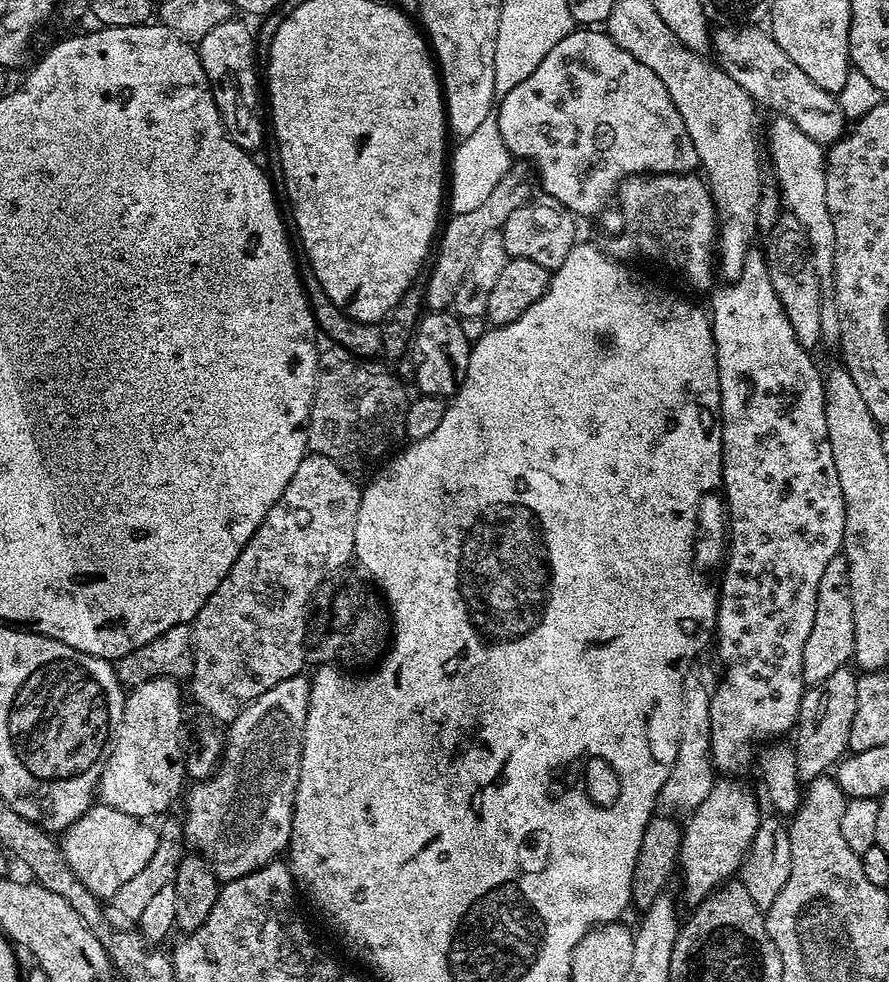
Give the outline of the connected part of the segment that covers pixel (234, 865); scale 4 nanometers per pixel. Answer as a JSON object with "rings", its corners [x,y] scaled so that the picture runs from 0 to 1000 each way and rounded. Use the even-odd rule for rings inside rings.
{"rings":[[[342,686],[322,690],[322,695],[313,695],[308,703],[299,703],[299,707],[276,719],[268,731],[255,738],[252,768],[243,785],[233,794],[217,797],[210,803],[205,830],[207,854],[220,863],[217,865],[234,877],[238,889],[249,898],[289,888],[325,863],[350,698],[350,691]]]}

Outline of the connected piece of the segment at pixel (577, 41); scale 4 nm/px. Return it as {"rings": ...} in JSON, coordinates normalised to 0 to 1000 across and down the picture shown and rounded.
{"rings":[[[646,31],[610,63],[605,63],[605,68],[596,79],[587,79],[578,92],[566,95],[560,102],[560,115],[557,117],[560,124],[560,132],[565,132],[565,145],[569,145],[573,155],[582,164],[595,163],[603,170],[603,175],[607,178],[607,187],[612,190],[611,199],[620,202],[634,212],[639,213],[645,220],[656,222],[656,220],[670,220],[684,208],[684,203],[690,203],[691,197],[696,192],[697,186],[705,180],[721,177],[741,177],[744,175],[758,175],[762,177],[778,177],[784,174],[787,162],[785,153],[781,153],[781,145],[776,145],[776,136],[772,136],[772,124],[767,124],[767,116],[763,116],[763,108],[754,100],[745,79],[731,71],[731,67],[722,67],[704,51],[700,51],[684,37],[679,31]]]}

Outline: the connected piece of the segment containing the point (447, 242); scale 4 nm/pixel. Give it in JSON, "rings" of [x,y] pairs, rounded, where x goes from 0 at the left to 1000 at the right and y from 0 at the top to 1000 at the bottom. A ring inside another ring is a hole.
{"rings":[[[577,170],[567,178],[565,185],[556,189],[551,202],[547,202],[547,206],[538,210],[538,214],[529,214],[529,218],[512,218],[505,228],[503,225],[498,229],[488,253],[488,264],[485,266],[486,278],[481,281],[481,289],[476,290],[477,308],[485,317],[497,318],[507,315],[511,299],[515,299],[515,291],[520,291],[520,283],[524,283],[533,259],[538,259],[538,246],[542,246],[547,238],[564,235],[569,222],[574,222],[578,214],[595,207],[597,200],[594,199],[597,198],[598,191],[594,188],[593,177],[584,170]]]}

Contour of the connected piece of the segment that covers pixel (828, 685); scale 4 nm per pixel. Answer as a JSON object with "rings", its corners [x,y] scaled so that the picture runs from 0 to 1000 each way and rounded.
{"rings":[[[951,678],[938,682],[938,686],[934,686],[934,690],[924,697],[912,698],[906,704],[900,716],[900,732],[895,734],[893,742],[893,761],[901,795],[912,796],[928,789],[955,765],[956,735],[961,735],[963,722],[963,690],[964,685]]]}

